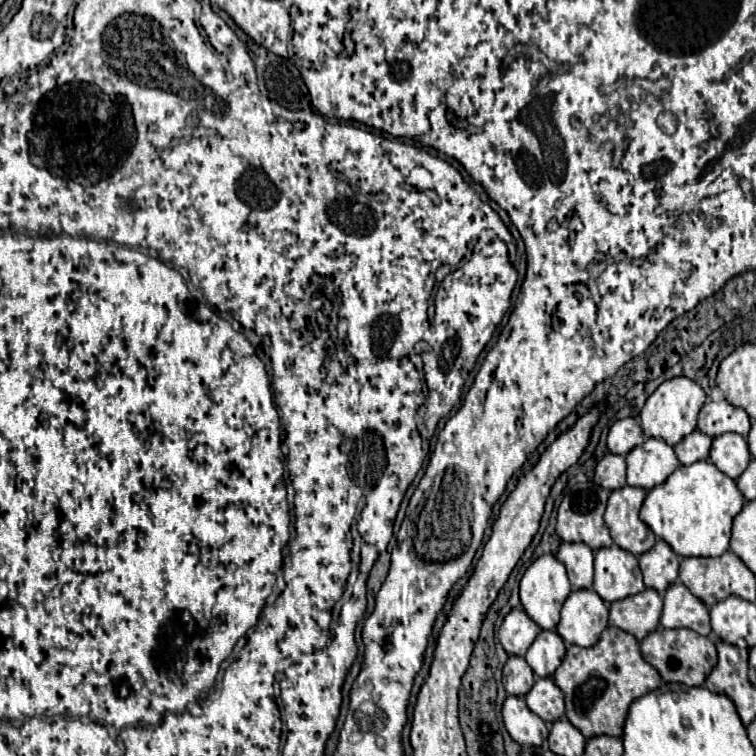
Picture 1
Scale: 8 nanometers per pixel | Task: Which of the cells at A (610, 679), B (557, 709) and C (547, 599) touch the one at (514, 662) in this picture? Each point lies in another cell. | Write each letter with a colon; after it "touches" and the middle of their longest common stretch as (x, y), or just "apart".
A: apart
B: touches (531, 687)
C: apart

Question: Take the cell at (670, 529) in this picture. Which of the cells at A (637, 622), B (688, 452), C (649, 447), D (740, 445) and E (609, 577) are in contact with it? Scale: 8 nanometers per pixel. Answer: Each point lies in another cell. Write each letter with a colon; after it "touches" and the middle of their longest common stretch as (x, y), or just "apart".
A: apart
B: touches (693, 463)
C: touches (665, 481)
D: touches (720, 470)
E: apart

